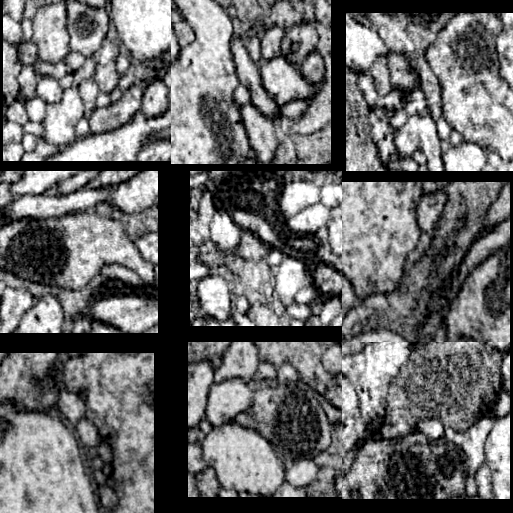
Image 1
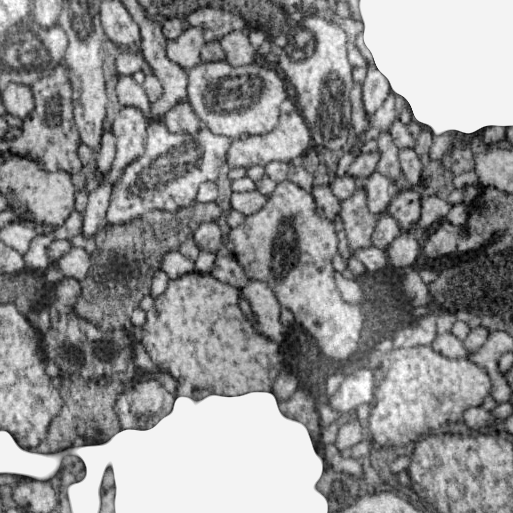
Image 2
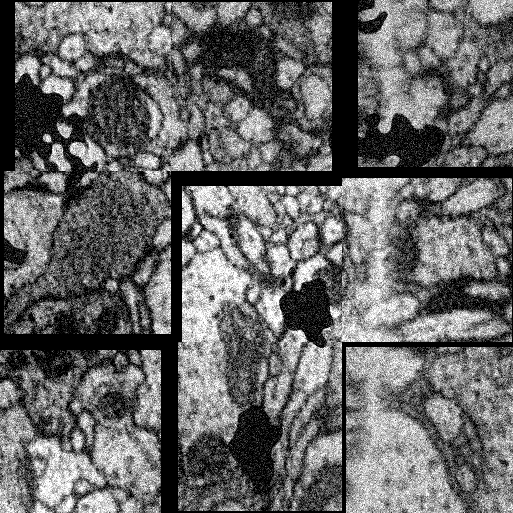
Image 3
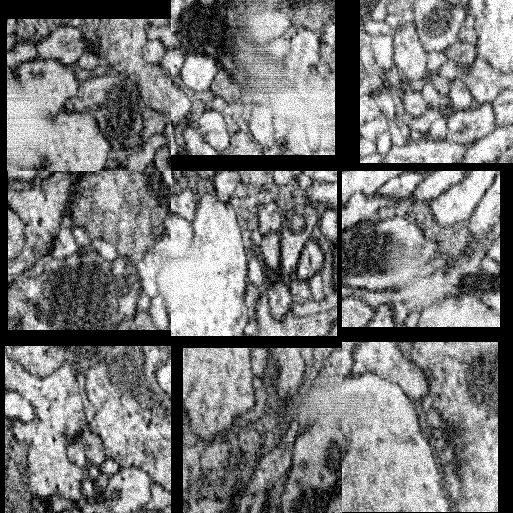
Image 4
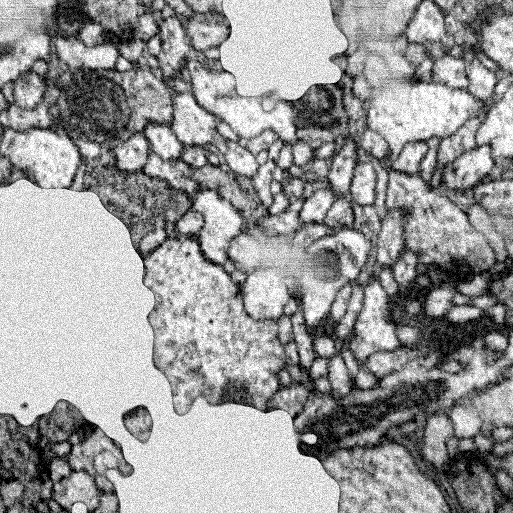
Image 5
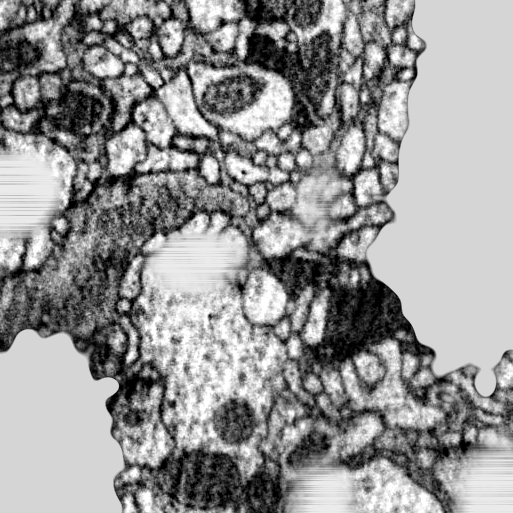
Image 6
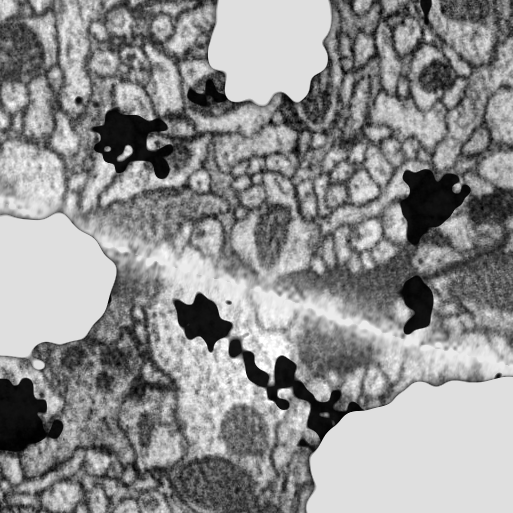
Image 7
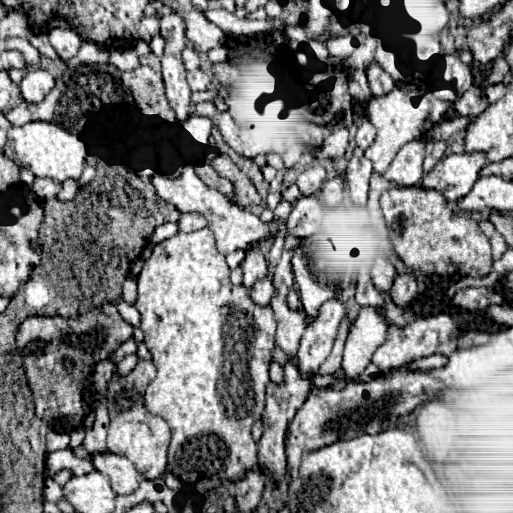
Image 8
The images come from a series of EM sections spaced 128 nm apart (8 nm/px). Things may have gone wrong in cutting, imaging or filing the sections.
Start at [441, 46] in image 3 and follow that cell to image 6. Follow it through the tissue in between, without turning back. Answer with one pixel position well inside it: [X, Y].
[399, 57]

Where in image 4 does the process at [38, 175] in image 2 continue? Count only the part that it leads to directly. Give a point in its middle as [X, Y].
[69, 145]

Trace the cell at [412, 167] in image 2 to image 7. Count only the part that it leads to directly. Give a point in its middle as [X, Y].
[393, 150]

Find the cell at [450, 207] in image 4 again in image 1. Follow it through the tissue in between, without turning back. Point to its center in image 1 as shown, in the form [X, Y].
[142, 192]

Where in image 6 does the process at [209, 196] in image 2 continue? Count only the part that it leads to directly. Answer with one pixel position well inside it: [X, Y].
[209, 169]

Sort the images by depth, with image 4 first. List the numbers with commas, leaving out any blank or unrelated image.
4, 1, 3, 8, 5, 6, 7, 2

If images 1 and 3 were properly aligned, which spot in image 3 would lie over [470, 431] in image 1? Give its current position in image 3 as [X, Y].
[135, 273]

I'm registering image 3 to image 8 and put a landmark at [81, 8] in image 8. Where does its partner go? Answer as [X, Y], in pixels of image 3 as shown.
[95, 18]

